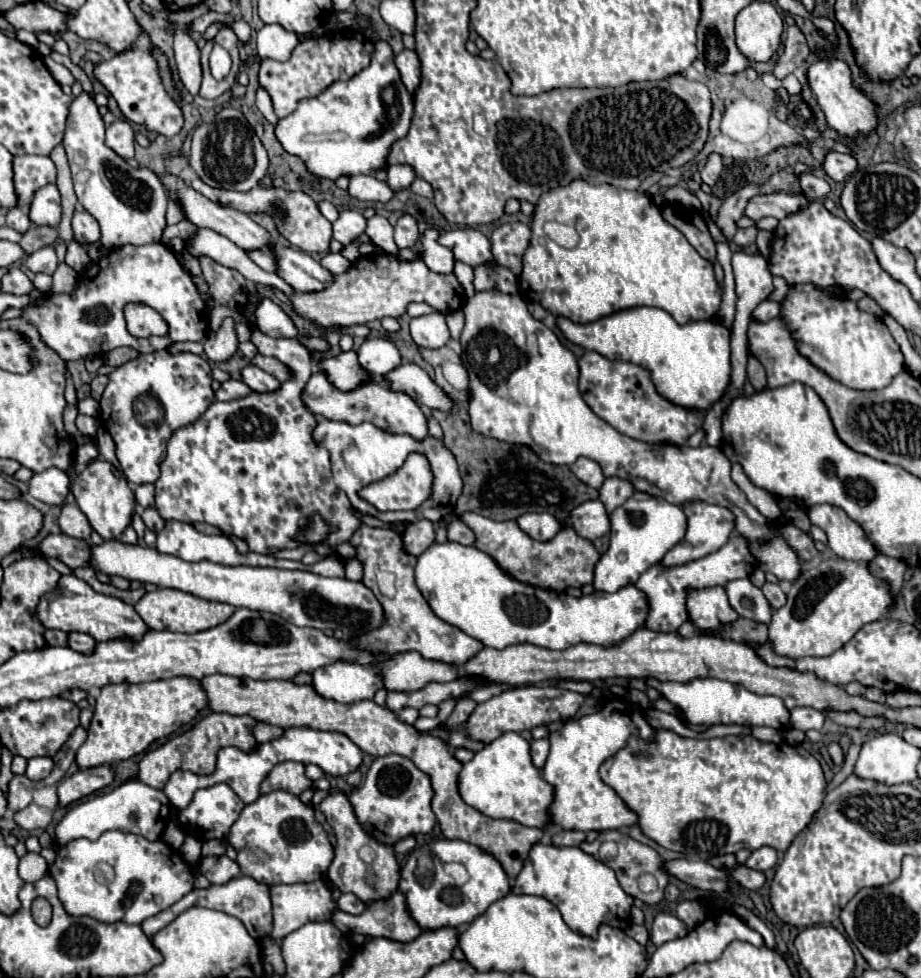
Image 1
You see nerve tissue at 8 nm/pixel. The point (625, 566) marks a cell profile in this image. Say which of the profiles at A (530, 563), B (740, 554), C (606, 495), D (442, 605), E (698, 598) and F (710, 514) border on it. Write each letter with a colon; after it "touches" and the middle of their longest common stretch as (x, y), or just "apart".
A: touches (594, 568)
B: touches (645, 571)
C: touches (622, 503)
D: touches (614, 591)
E: apart
F: touches (682, 537)

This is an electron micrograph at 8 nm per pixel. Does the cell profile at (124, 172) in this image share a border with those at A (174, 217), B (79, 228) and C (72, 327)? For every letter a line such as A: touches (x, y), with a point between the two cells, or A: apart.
A: touches (165, 212)
B: touches (93, 217)
C: touches (136, 244)

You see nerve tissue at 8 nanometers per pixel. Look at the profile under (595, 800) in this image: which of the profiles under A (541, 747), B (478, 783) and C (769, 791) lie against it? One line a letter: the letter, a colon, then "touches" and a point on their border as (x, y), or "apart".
A: touches (547, 754)
B: touches (552, 795)
C: touches (609, 785)

